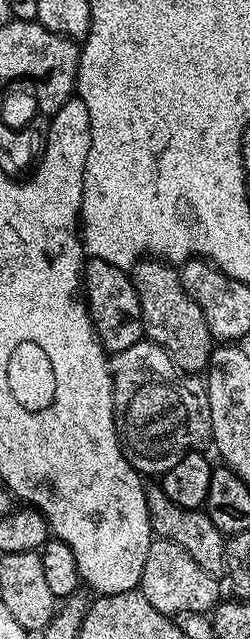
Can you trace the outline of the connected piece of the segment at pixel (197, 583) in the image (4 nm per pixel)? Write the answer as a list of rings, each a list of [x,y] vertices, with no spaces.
[[[155,538],[149,548],[149,556],[145,556],[145,572],[141,572],[141,580],[137,587],[140,594],[157,608],[157,612],[176,616],[185,613],[207,614],[214,611],[220,601],[220,579],[214,574],[205,572],[181,544],[173,544],[164,538]]]

